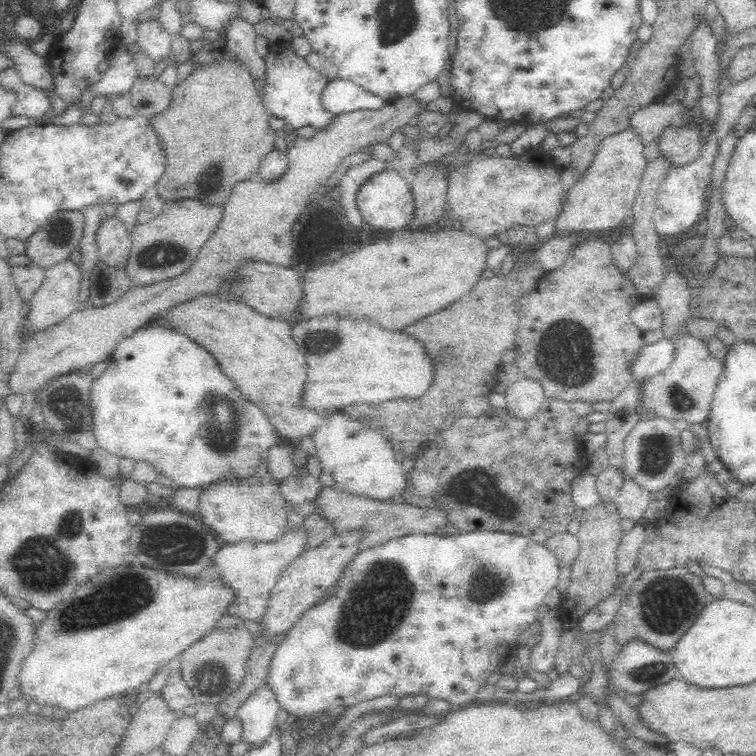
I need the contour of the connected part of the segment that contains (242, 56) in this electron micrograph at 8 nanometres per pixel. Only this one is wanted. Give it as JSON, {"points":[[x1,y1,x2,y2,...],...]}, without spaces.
{"points":[[238,17,228,29,227,45,223,52,236,56,248,66,250,75,255,79,258,88,264,88,269,78,268,66,256,49,255,29,250,23]]}

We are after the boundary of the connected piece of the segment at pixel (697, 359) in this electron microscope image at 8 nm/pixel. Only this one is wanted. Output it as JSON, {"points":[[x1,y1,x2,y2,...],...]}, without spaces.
{"points":[[682,337,676,340,678,352,673,363,661,373,641,382,640,408,650,412,651,417,668,419,670,422,684,420,698,424,707,420,714,386,722,370,722,360,708,352,707,345,699,337]]}

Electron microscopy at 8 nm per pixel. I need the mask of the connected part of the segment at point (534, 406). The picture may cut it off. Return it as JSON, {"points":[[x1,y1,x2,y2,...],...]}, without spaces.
{"points":[[518,378,506,389,507,409,516,418,532,418,540,410,546,393,543,384,536,378]]}

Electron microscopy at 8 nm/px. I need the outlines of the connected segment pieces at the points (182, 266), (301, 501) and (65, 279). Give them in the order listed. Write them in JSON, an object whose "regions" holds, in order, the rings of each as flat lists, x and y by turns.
{"regions":[[[187,198,168,204,164,212,148,222,138,223,131,231,130,262,126,270,133,286,146,286,177,277,194,264,202,247,221,225,225,204]],[[295,473,280,484,285,501,304,508,316,505,322,492,326,490,321,482,311,477,310,474,304,478]],[[66,258,52,266,44,267,44,279,35,292,31,301,27,304,25,312,24,327,27,325,29,328,48,328,56,322,60,322,63,318,66,318,68,314,72,314,74,311,80,310,79,294,80,286,82,284,82,273,80,270,80,262]]]}

